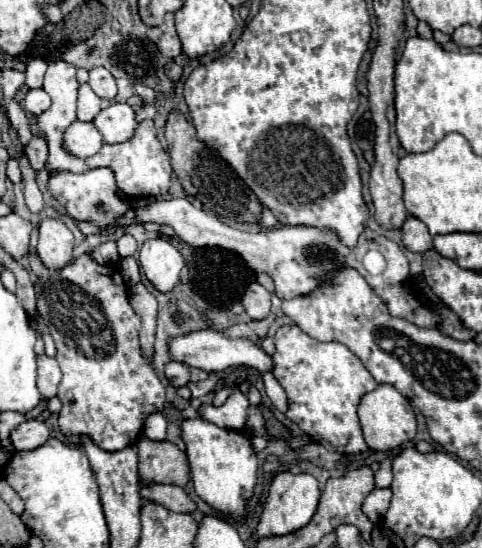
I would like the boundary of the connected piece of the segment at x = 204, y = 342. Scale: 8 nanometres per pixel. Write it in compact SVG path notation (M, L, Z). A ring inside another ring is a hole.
M212 328L198 330L188 336L170 338L170 354L174 360L182 364L188 364L192 368L200 368L206 372L224 372L230 366L248 366L248 368L258 370L260 374L274 370L272 356L258 342L248 340L248 338L228 338L222 332L216 332Z

